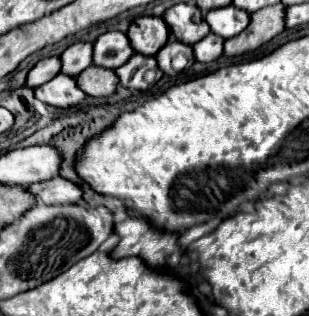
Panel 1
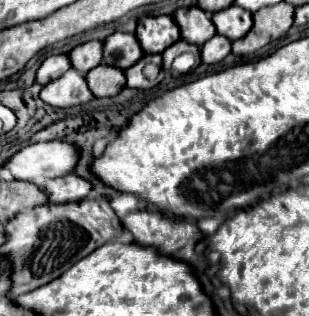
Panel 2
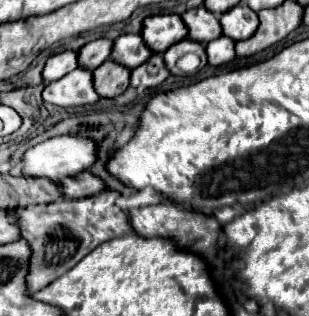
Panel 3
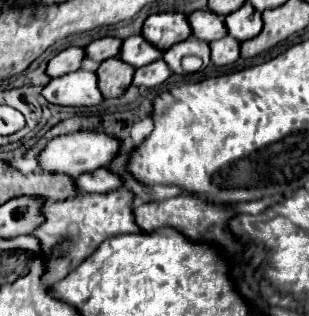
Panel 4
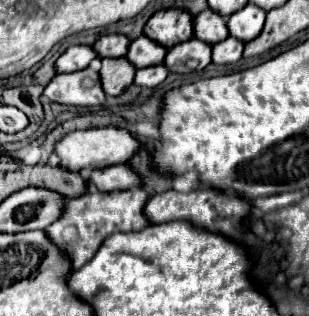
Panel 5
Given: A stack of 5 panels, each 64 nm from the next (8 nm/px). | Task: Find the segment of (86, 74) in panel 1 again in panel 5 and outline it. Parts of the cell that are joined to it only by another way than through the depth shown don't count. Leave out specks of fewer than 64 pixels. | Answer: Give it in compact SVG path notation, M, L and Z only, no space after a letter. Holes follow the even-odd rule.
M102 58L100 80L108 96L120 96L134 84L136 66L126 58Z

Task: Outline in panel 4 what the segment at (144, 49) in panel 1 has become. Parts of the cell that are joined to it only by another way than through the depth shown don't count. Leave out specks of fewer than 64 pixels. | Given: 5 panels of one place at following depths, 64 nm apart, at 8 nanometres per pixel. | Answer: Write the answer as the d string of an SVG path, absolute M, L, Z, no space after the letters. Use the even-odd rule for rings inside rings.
M182 12L152 14L142 26L142 36L158 50L168 50L170 46L186 40L190 34L188 18Z

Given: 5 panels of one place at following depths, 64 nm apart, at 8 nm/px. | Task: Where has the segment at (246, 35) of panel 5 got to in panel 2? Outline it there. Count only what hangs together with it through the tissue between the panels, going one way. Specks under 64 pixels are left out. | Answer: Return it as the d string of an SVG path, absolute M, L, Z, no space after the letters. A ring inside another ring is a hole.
M230 6L226 10L220 10L212 16L212 22L218 30L218 34L226 36L228 40L240 40L242 36L246 36L246 32L252 30L254 18L248 10L240 8L240 6Z

